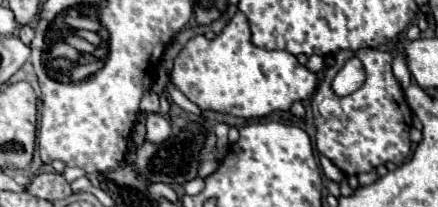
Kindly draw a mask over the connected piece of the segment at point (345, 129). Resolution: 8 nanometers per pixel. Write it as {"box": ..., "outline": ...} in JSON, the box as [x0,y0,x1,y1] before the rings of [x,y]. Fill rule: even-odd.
{"box":[312,49,412,175],"outline":[[[360,49],[360,51],[338,51],[334,55],[334,65],[328,65],[322,71],[322,79],[316,87],[312,97],[312,111],[314,111],[314,125],[316,125],[316,147],[322,155],[326,155],[342,173],[358,175],[364,171],[372,171],[378,165],[388,161],[402,165],[412,153],[410,141],[410,123],[412,111],[404,99],[404,93],[398,81],[392,75],[392,57],[378,49]],[[350,57],[360,57],[362,65],[366,65],[366,81],[364,85],[348,97],[336,97],[330,83],[334,75],[342,69],[342,65]],[[332,99],[340,105],[340,111],[324,115],[320,105]]]}

